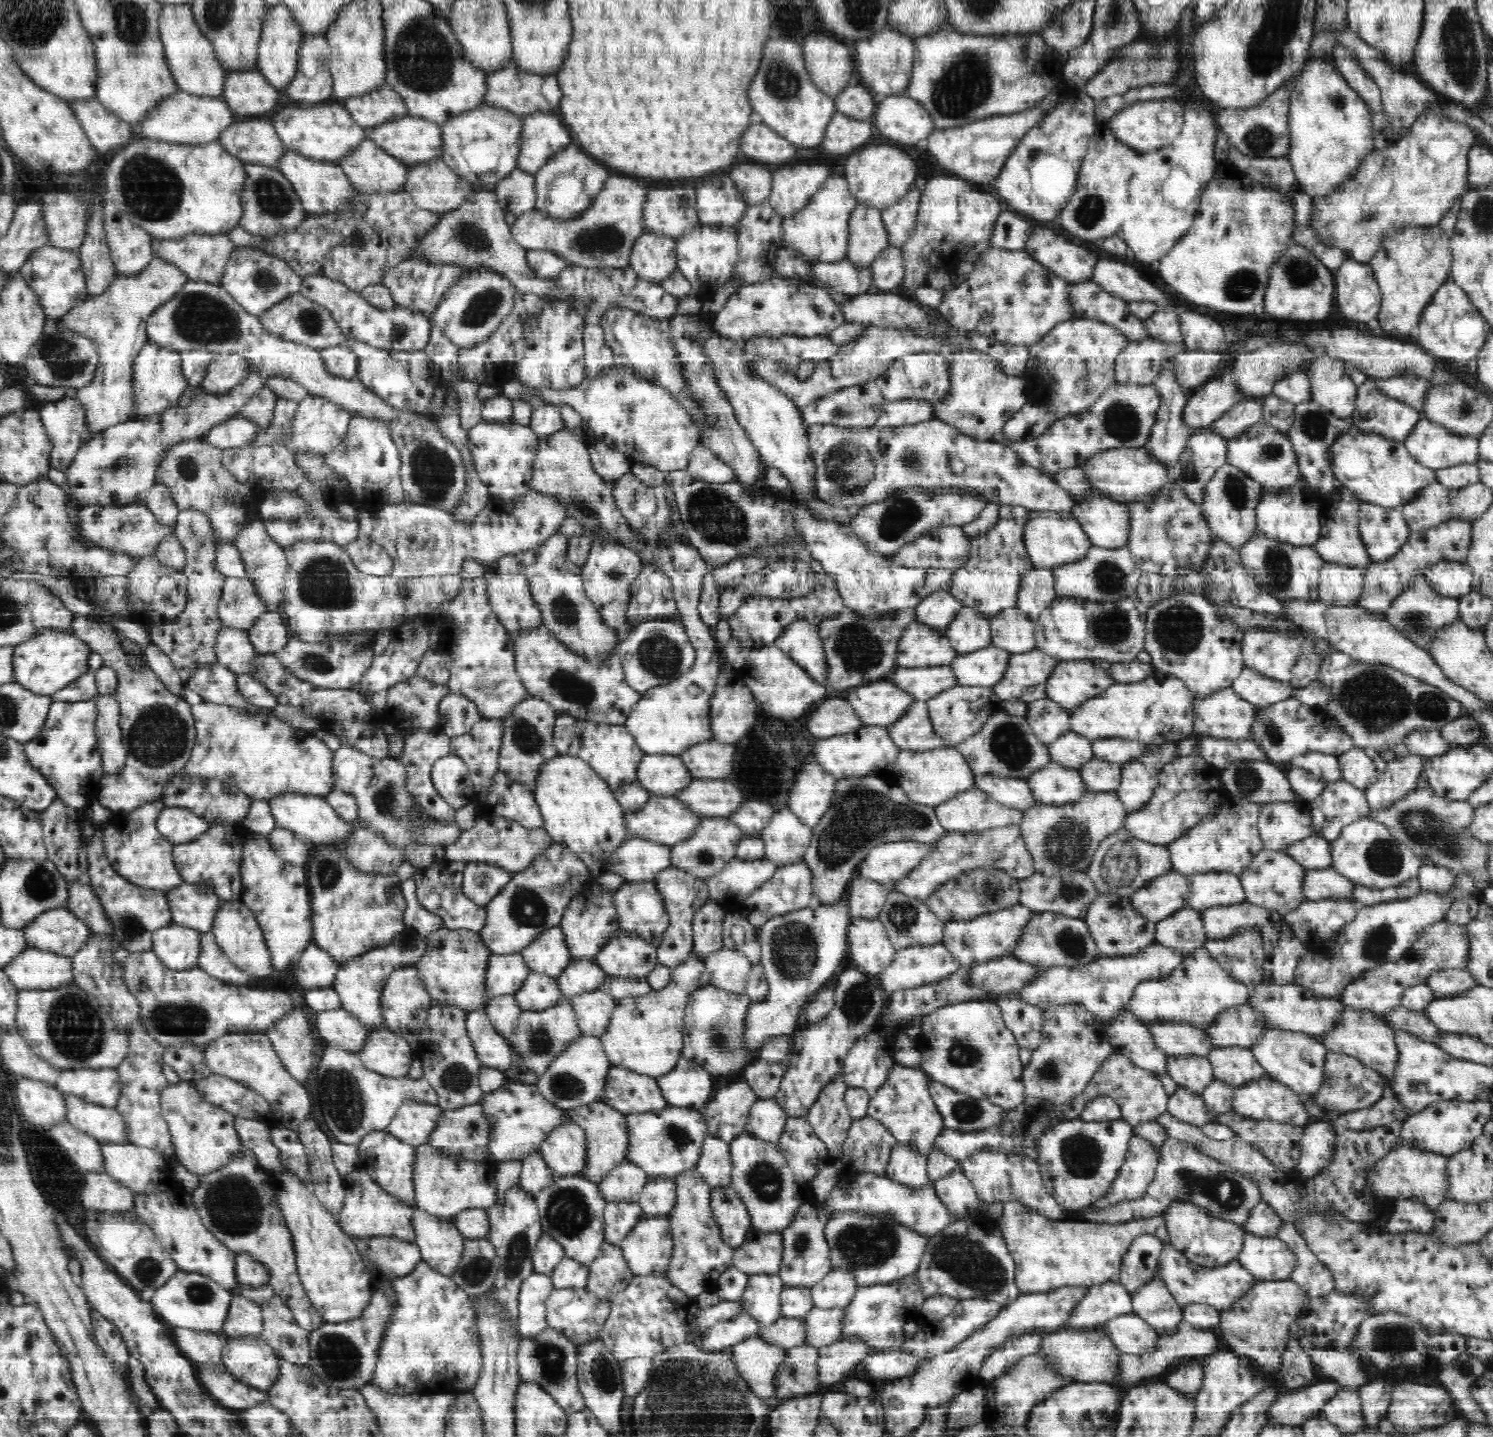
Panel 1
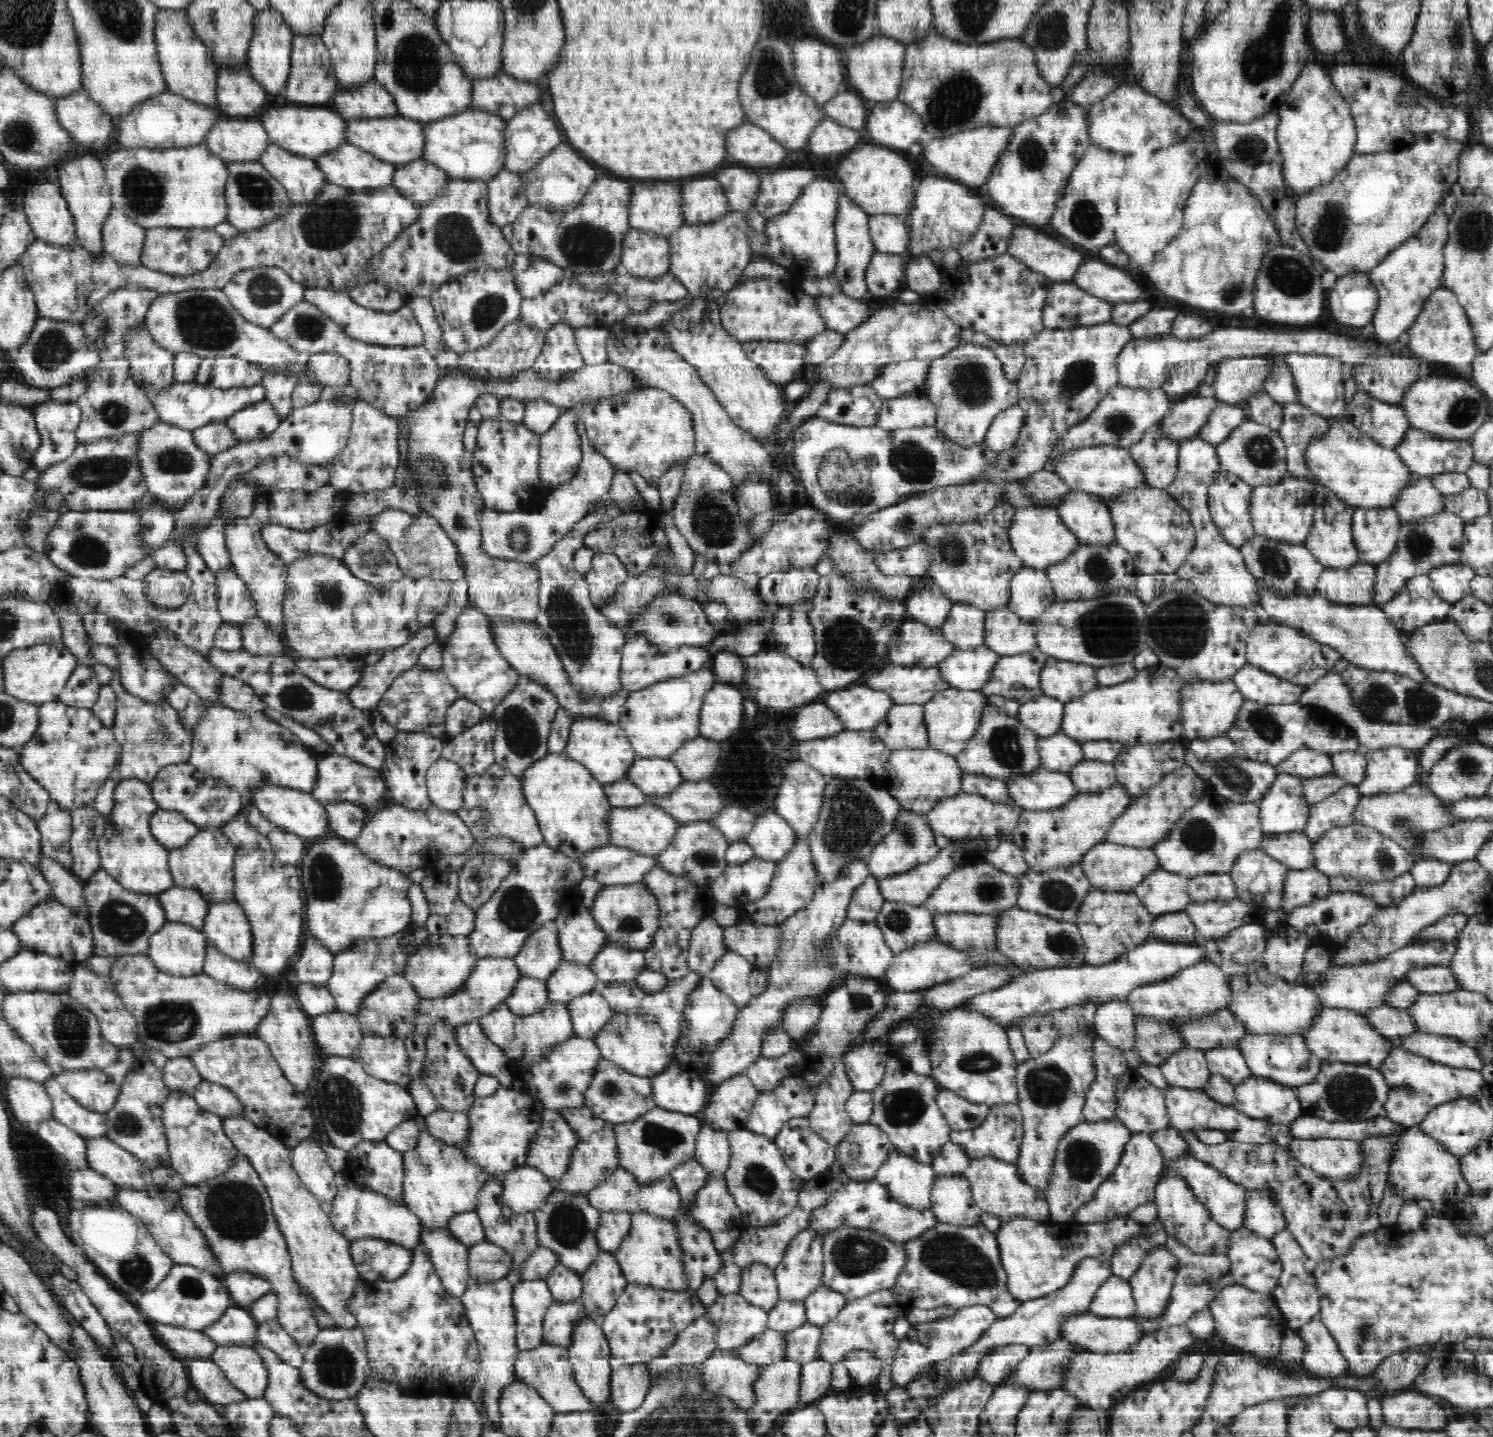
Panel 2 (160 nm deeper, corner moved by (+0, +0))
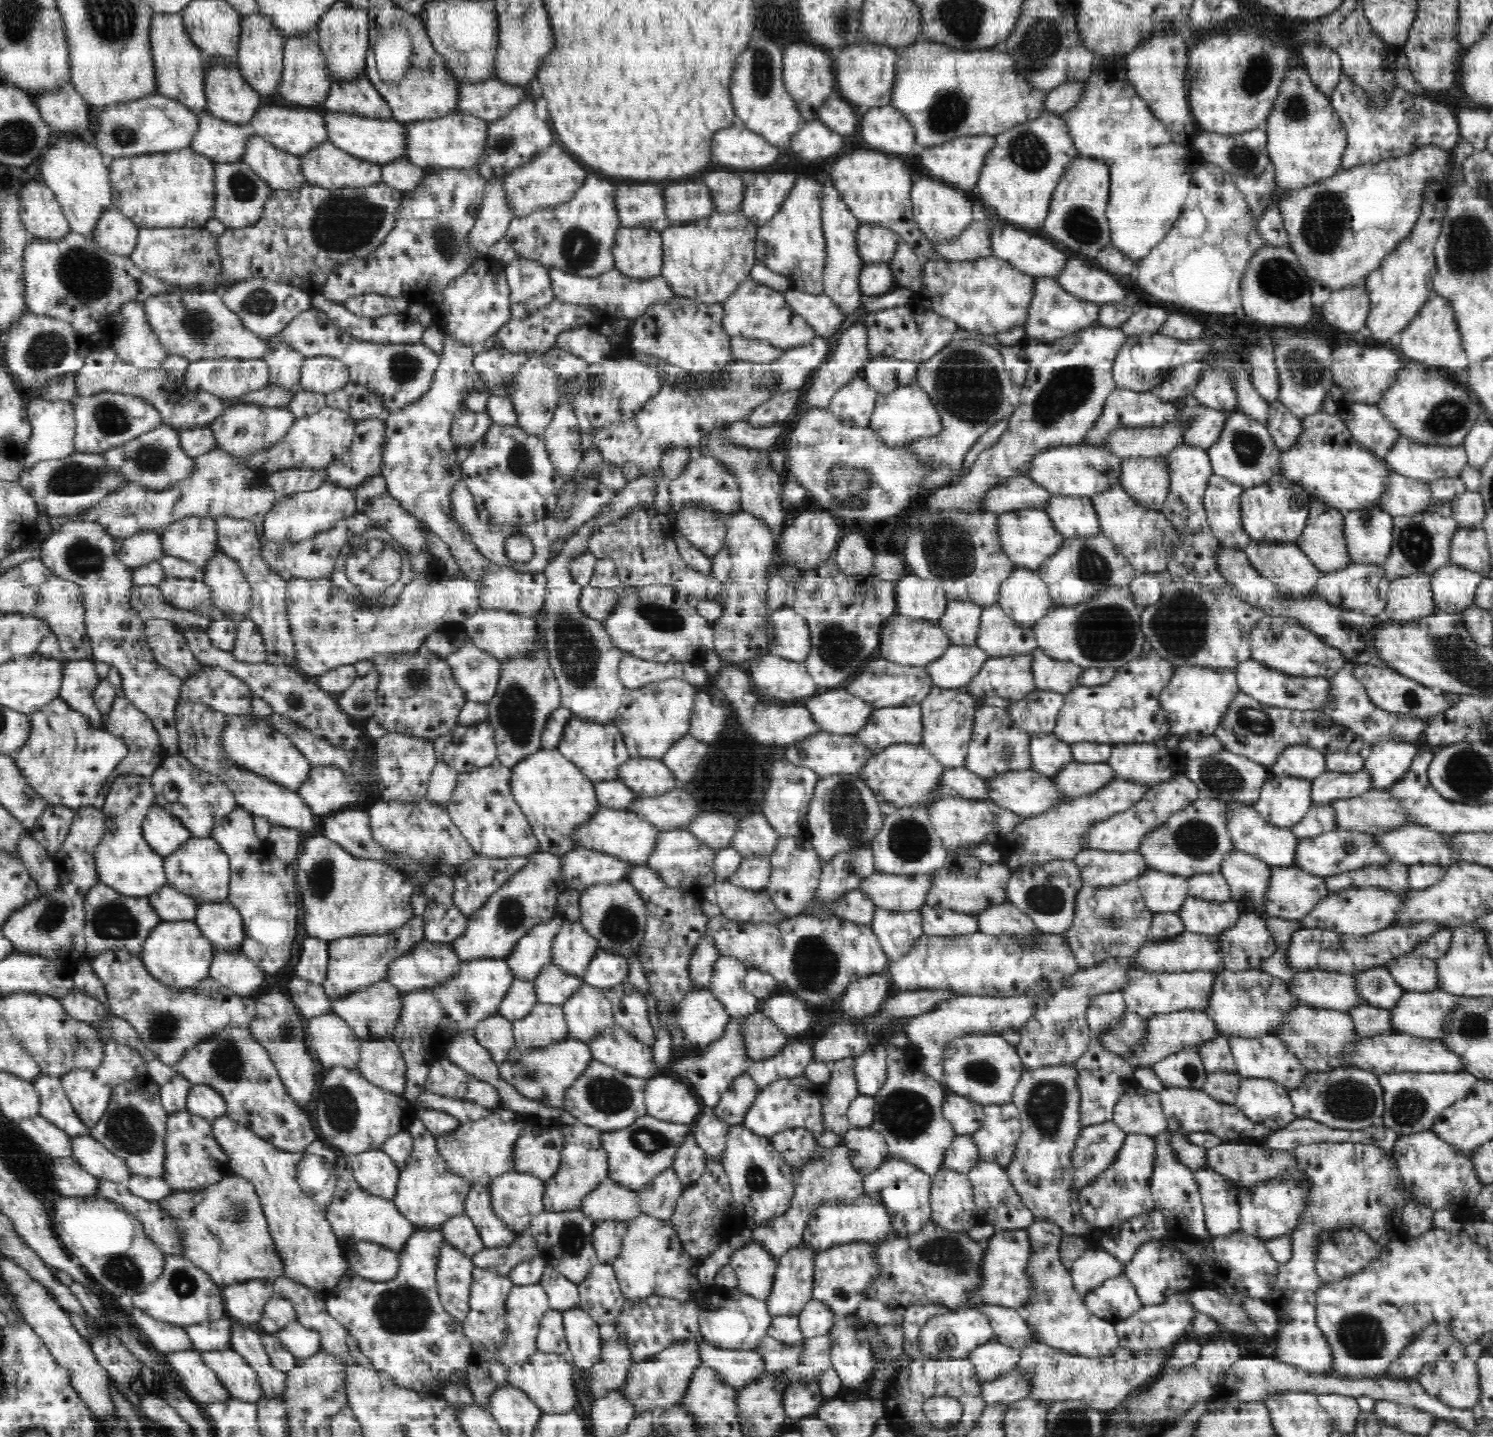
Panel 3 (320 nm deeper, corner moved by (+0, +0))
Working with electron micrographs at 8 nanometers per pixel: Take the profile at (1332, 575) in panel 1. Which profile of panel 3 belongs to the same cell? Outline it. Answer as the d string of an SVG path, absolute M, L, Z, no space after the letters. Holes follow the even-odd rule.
M1351 562L1343 569L1323 573L1316 584L1314 595L1342 609L1378 616L1386 608L1389 585L1390 582L1384 575L1383 565Z

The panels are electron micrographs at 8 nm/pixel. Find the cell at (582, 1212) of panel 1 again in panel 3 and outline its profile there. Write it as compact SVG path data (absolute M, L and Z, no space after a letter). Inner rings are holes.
M544 1210L538 1213L538 1216L534 1216L534 1220L527 1228L541 1249L544 1260L560 1272L560 1275L580 1285L590 1275L595 1264L598 1264L591 1235L595 1226L596 1222L588 1218L581 1210L560 1210L560 1212Z

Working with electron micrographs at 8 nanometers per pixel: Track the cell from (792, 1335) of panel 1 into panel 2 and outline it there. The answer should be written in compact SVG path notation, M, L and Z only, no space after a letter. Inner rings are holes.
M766 1329L760 1336L756 1336L748 1344L735 1349L735 1353L748 1364L758 1366L768 1366L770 1363L783 1360L785 1351L785 1340L783 1336L786 1332L776 1332Z

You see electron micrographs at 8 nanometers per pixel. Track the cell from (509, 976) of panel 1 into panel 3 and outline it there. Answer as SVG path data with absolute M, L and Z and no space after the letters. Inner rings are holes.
M476 959L460 963L452 978L436 987L423 987L403 994L401 1015L390 1038L400 1047L407 1071L402 1096L413 1105L425 1090L430 1065L440 1058L442 1047L457 1035L473 1030L482 1019L497 1014L497 1008L515 976L506 959Z

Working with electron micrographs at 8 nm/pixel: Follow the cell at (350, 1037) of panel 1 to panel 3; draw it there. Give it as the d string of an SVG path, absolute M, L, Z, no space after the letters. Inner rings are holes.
M328 1012L309 1018L305 1036L307 1048L316 1052L325 1069L340 1066L357 1070L364 1041L339 1016Z

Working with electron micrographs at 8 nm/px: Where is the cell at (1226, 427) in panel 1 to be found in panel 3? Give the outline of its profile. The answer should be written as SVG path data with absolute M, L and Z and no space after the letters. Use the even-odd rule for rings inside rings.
M1185 405L1179 412L1179 420L1184 426L1181 444L1208 449L1220 438L1221 428L1228 413L1205 406Z

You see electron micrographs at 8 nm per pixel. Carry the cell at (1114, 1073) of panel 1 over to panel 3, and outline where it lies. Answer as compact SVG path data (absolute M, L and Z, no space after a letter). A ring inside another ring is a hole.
M1142 1087L1121 1096L1114 1107L1112 1121L1126 1134L1155 1137L1167 1130L1159 1093Z

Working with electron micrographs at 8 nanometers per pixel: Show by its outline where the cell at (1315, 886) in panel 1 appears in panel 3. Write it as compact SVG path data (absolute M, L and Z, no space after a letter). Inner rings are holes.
M1296 866L1271 867L1265 914L1298 921L1329 894L1322 876Z

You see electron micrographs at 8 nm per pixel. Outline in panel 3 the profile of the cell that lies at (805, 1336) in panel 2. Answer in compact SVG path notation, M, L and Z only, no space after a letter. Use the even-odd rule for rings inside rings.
M767 1334L760 1341L760 1344L755 1348L755 1351L762 1357L764 1368L767 1372L777 1372L785 1371L786 1369L792 1368L798 1364L800 1355L803 1351L803 1342L802 1344L796 1344L796 1346L788 1346L784 1344L781 1340L774 1340L771 1336Z

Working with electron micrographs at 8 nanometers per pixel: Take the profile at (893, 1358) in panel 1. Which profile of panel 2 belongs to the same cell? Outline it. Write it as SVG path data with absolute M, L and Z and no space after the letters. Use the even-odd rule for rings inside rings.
M851 1350L841 1363L848 1369L850 1379L861 1387L878 1380L883 1367L883 1362L867 1350Z

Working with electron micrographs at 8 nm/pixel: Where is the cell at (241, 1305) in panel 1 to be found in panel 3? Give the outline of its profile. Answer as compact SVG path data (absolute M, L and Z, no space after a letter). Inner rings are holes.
M226 1315L218 1321L186 1326L183 1331L191 1342L191 1348L198 1352L224 1350L230 1346L231 1328L236 1323L237 1320Z

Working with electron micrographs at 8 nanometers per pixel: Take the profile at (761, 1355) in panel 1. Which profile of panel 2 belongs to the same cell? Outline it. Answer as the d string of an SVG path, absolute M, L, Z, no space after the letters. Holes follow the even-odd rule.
M718 1349L700 1365L704 1389L708 1393L729 1398L737 1408L746 1409L754 1404L754 1382L762 1369L757 1364L748 1364L735 1351Z

